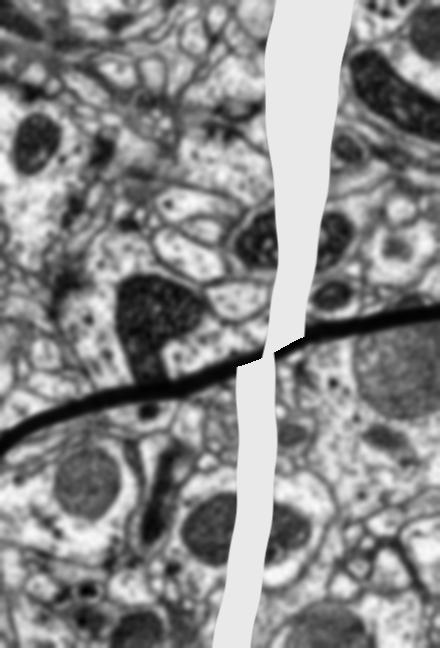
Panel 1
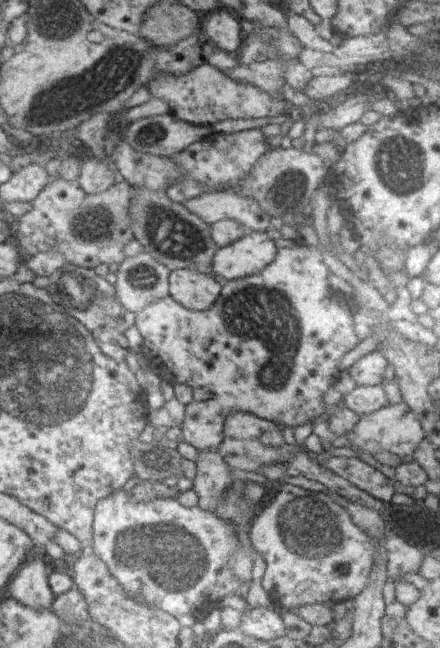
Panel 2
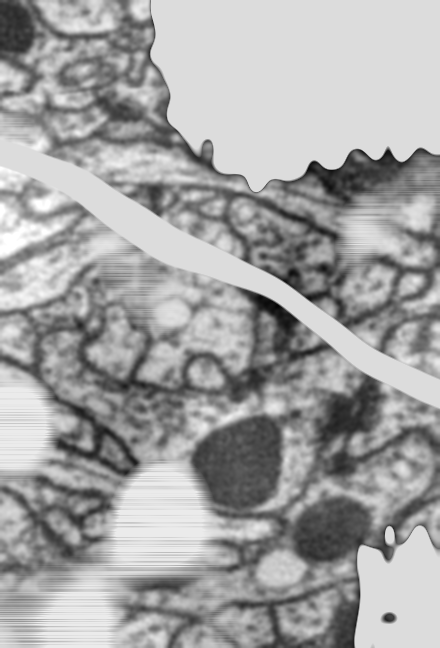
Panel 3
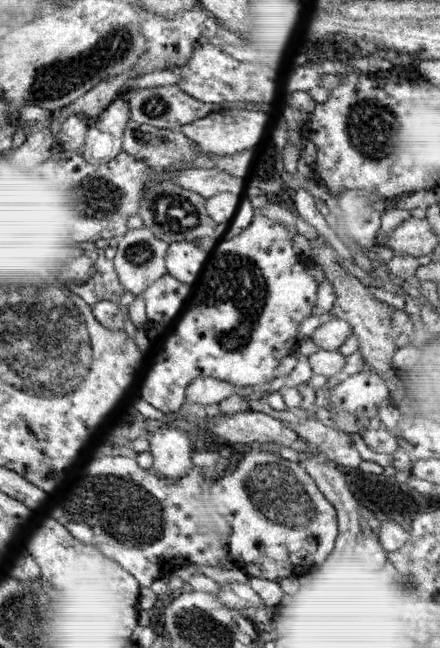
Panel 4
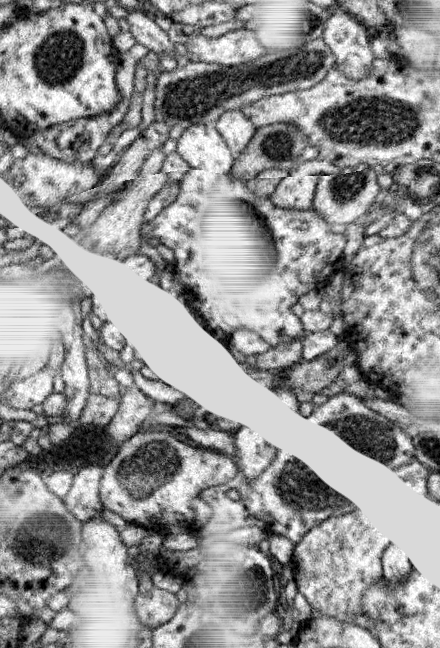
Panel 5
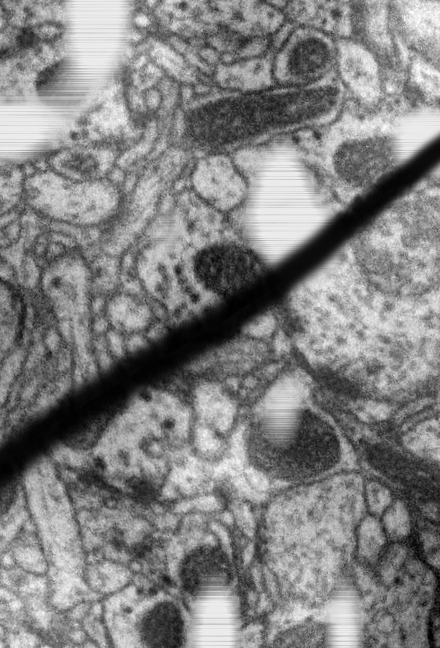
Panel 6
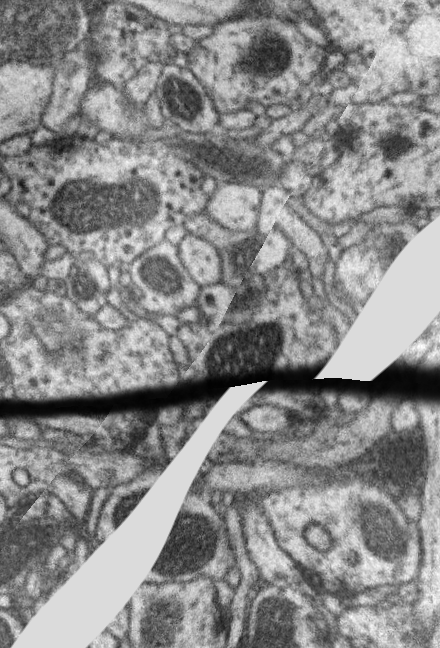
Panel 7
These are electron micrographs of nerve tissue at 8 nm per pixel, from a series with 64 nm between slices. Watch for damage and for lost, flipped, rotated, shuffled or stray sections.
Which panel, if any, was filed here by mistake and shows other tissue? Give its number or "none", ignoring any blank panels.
3

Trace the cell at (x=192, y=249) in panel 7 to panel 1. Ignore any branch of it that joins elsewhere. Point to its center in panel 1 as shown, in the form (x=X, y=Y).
(x=234, y=301)

